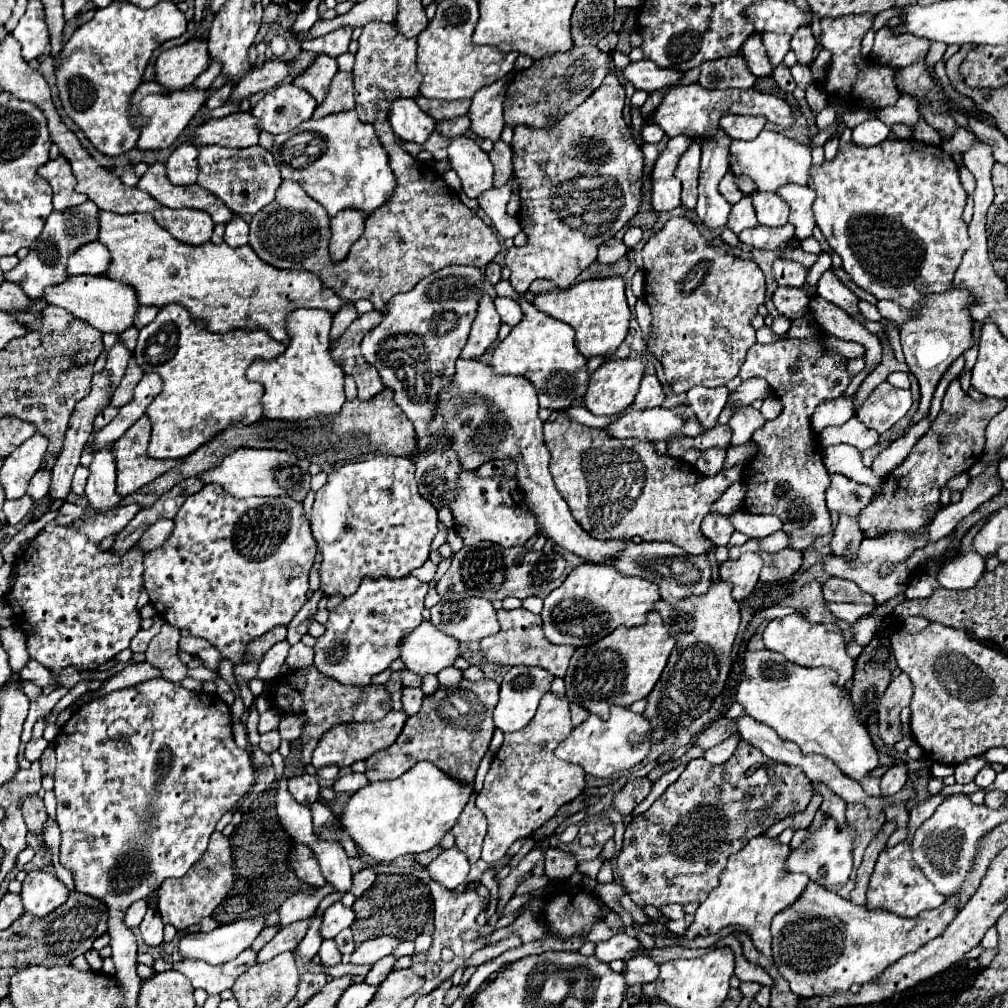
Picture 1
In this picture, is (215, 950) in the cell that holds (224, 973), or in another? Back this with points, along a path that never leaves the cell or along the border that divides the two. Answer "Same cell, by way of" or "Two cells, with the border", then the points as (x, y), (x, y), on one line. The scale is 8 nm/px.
Two cells, with the border (182, 959), (194, 958), (195, 960), (203, 960), (207, 964), (219, 965), (235, 959), (243, 950), (252, 949)

